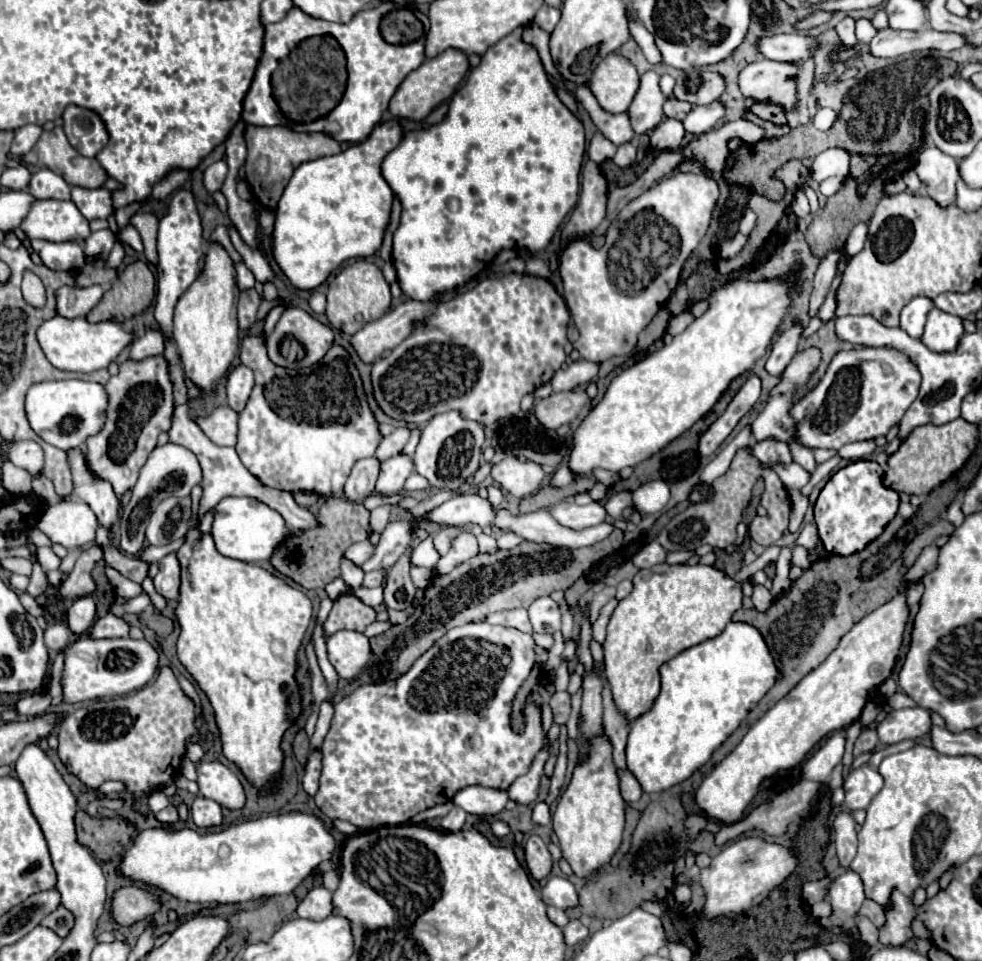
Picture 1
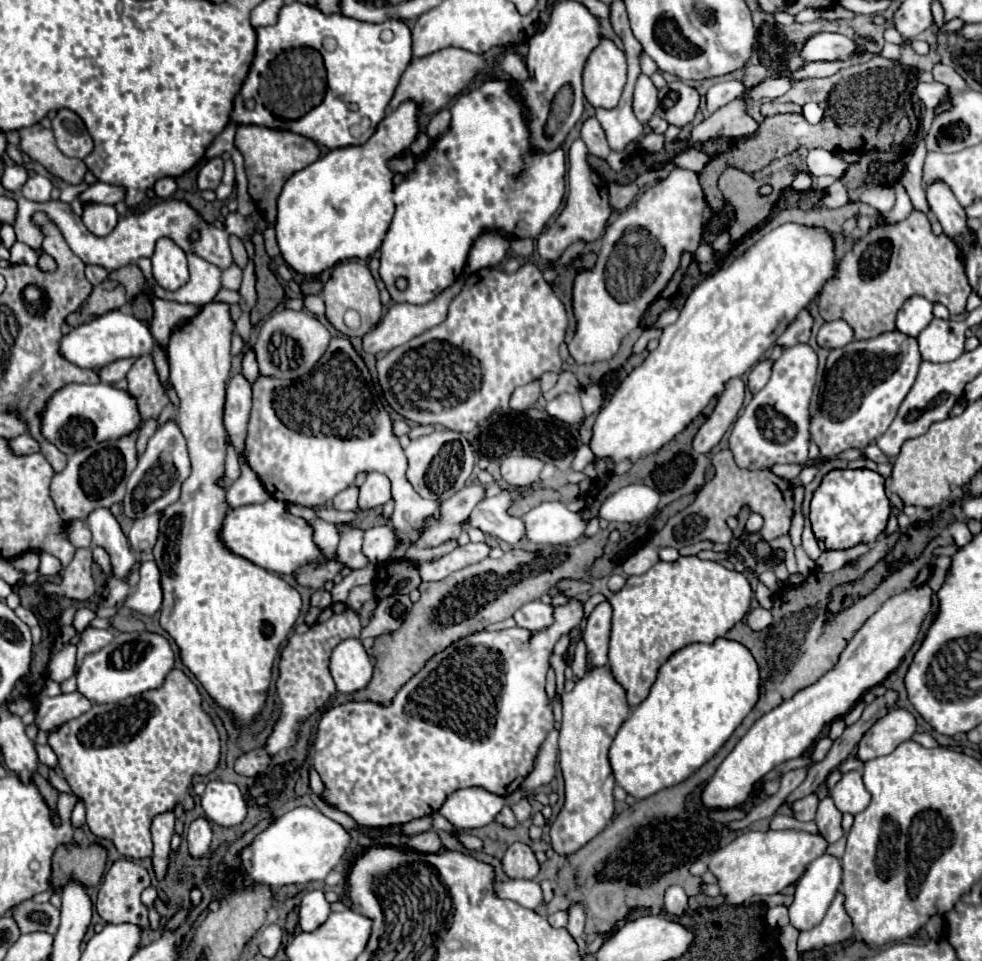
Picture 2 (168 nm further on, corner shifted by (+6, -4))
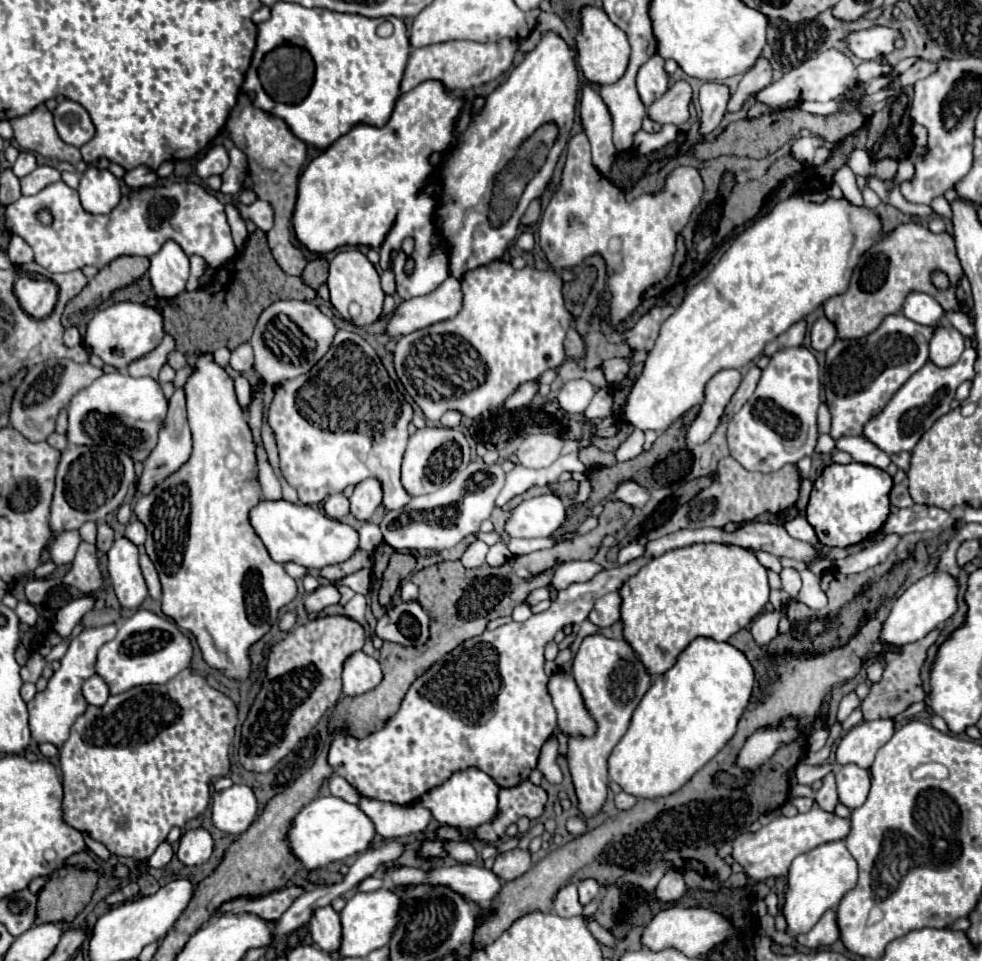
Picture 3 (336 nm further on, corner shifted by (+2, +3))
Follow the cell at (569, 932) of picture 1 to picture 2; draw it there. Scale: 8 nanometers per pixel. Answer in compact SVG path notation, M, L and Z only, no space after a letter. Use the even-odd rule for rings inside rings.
M574 904L570 910L568 910L568 924L566 924L566 930L570 932L570 936L576 940L584 934L584 910L580 908L580 904Z

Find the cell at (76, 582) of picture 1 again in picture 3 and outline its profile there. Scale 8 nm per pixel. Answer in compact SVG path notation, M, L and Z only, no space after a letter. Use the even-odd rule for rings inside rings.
M80 543L76 551L76 559L72 561L72 569L62 577L62 583L78 587L82 593L90 595L102 587L102 575L98 569L96 547L90 543Z

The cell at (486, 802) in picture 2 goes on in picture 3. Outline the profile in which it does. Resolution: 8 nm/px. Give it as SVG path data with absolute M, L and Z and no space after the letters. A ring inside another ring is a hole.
M470 767L470 769L462 769L462 771L452 773L452 777L446 783L426 791L416 801L416 805L428 809L432 813L432 817L442 825L460 827L460 829L474 829L482 823L488 823L496 815L496 811L498 811L498 785L484 771Z

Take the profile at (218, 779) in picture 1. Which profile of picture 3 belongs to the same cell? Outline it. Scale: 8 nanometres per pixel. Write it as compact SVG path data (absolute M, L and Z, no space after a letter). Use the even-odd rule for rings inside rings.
M232 785L212 797L212 819L214 825L230 835L244 833L254 821L258 803L254 791L246 785Z

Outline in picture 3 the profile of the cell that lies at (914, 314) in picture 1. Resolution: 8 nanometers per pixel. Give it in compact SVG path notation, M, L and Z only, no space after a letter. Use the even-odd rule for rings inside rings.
M910 293L904 301L904 311L902 311L908 319L912 319L914 323L920 325L936 325L936 321L942 319L944 309L940 307L940 303L926 295L926 293Z

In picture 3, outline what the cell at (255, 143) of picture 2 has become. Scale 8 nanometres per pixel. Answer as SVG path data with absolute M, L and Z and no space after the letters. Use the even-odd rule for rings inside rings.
M244 93L238 97L236 107L230 111L226 131L230 133L234 145L242 149L248 157L248 169L254 181L254 191L260 199L266 199L274 207L274 227L268 231L268 245L272 257L284 273L300 277L308 261L306 251L302 247L296 247L292 241L292 213L296 203L298 173L306 161L306 145L292 135L292 131L280 117L256 109Z

